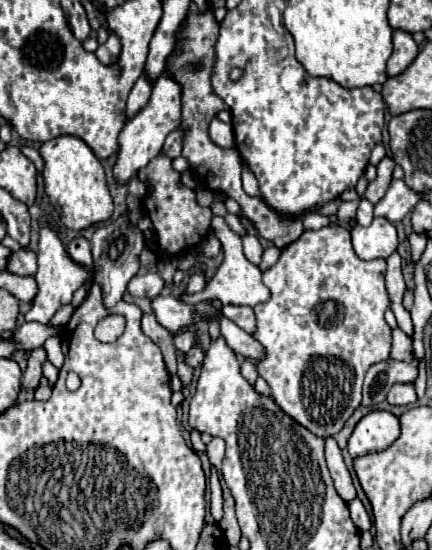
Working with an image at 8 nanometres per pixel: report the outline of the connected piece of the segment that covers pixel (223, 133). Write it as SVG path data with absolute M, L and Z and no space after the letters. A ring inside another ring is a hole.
M217 117L211 121L209 125L209 137L213 143L217 143L219 147L233 147L235 145L235 135L233 135L233 127L229 123L219 121Z

